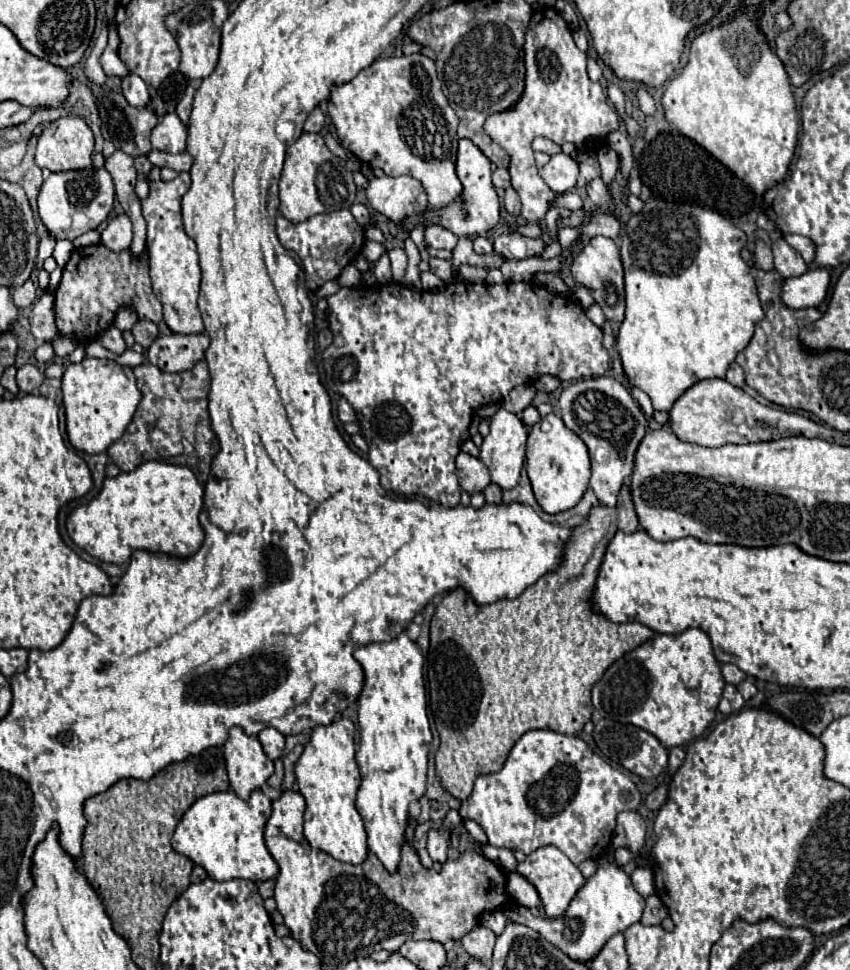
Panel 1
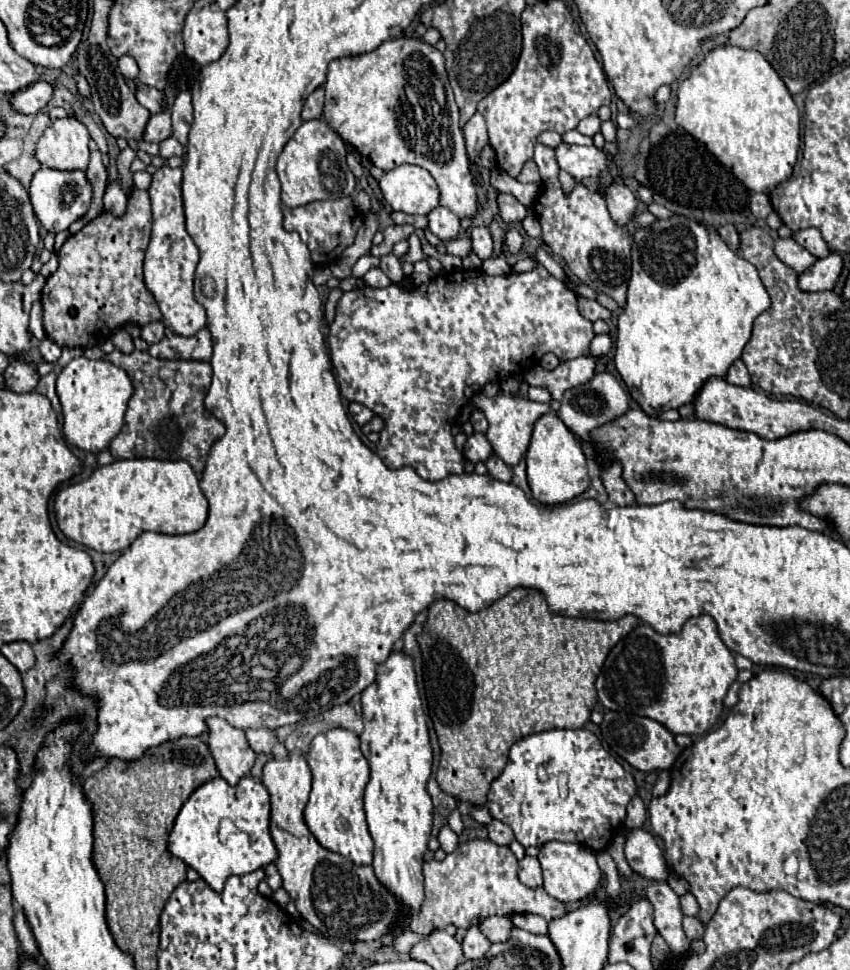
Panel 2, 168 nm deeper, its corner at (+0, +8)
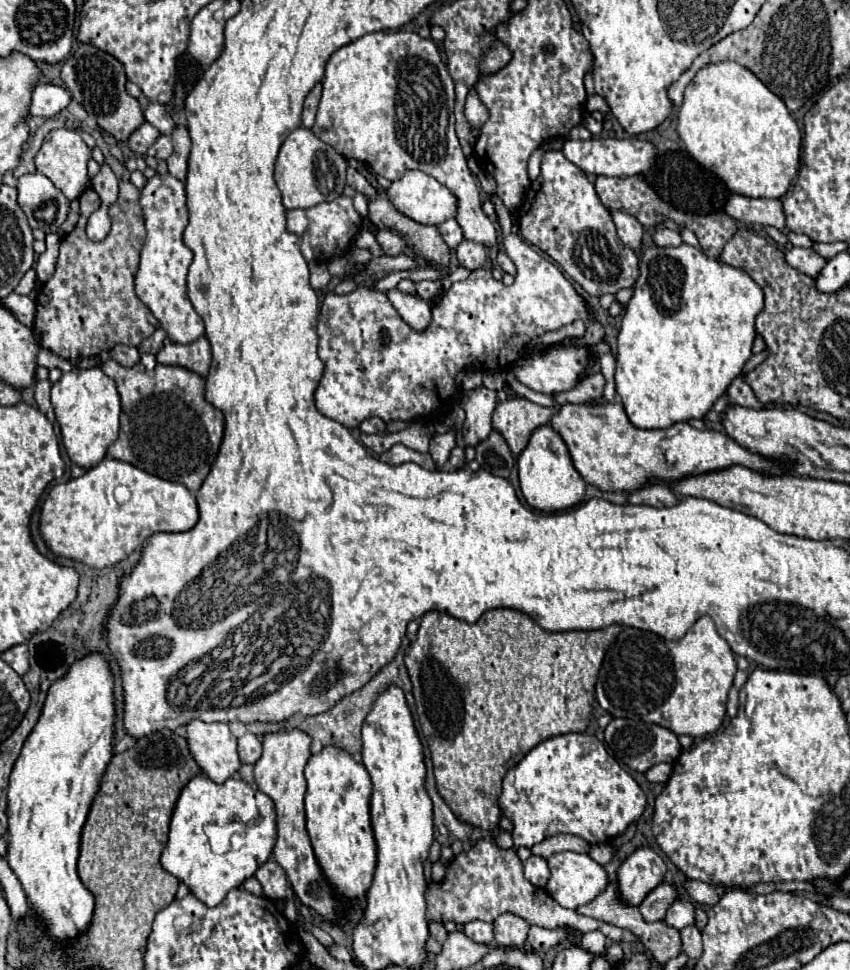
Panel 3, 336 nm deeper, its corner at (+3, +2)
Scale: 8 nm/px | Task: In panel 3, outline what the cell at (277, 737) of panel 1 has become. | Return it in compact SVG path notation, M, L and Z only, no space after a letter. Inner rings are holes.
M244 734L238 738L238 756L242 764L254 764L262 756L262 740L254 734Z

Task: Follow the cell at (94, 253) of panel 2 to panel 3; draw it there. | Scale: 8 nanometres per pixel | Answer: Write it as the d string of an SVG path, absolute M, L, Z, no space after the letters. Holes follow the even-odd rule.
M120 182L118 200L108 208L112 230L102 242L92 242L84 232L88 216L100 208L100 198L88 186L78 200L80 220L76 228L62 238L56 272L36 298L36 320L32 328L42 348L66 360L92 358L102 350L112 350L116 344L140 346L140 342L158 328L158 320L134 292L134 276L146 238L144 214L138 202L140 190L132 182Z

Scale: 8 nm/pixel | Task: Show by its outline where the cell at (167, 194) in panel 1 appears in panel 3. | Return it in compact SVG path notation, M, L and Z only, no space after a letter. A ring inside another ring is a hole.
M170 174L152 176L140 192L140 206L144 210L148 236L136 272L136 296L150 308L170 340L176 344L192 344L204 334L204 322L186 296L186 274L192 252L182 242L182 232L188 224L184 182Z

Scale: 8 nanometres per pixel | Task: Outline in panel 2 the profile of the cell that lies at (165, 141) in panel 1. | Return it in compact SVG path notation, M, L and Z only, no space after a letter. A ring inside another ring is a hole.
M159 112L159 114L153 114L147 122L147 128L145 128L145 136L143 140L147 142L163 142L167 138L173 136L173 126L171 126L171 114L169 112Z

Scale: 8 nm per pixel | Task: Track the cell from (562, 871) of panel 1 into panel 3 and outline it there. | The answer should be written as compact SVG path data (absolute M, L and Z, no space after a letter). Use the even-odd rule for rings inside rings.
M558 852L558 854L552 854L548 858L548 864L550 864L552 876L550 876L548 884L546 884L546 890L564 908L576 908L576 906L588 904L608 886L606 870L598 862L594 862L588 854Z

